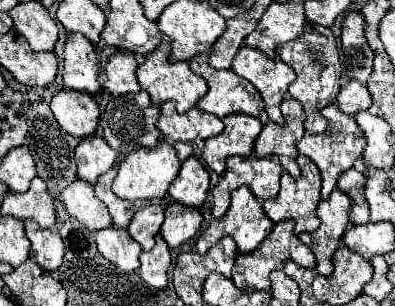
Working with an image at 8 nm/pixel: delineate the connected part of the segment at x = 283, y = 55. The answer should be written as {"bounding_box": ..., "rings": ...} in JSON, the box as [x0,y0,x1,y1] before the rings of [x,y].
{"bounding_box":[276,22,340,134],"rings":[[[306,22],[302,36],[280,44],[276,54],[284,64],[288,64],[296,72],[296,80],[288,86],[288,94],[294,100],[298,100],[304,108],[306,132],[314,132],[314,134],[324,132],[328,128],[328,120],[322,116],[322,108],[332,104],[340,90],[340,70],[336,64],[336,62],[340,62],[340,58],[338,58],[338,48],[336,48],[332,30],[324,28],[320,24]]]}

